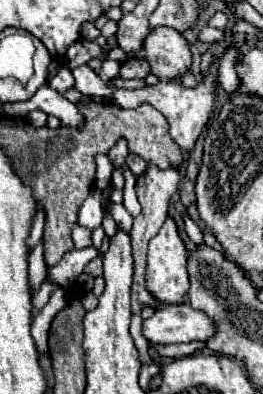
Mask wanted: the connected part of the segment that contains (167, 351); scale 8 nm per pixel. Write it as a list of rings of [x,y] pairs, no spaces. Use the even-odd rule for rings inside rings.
[[[201,341],[195,343],[187,343],[187,345],[161,345],[161,343],[151,343],[151,347],[161,355],[161,357],[185,357],[185,355],[193,355],[195,351],[203,349]]]

